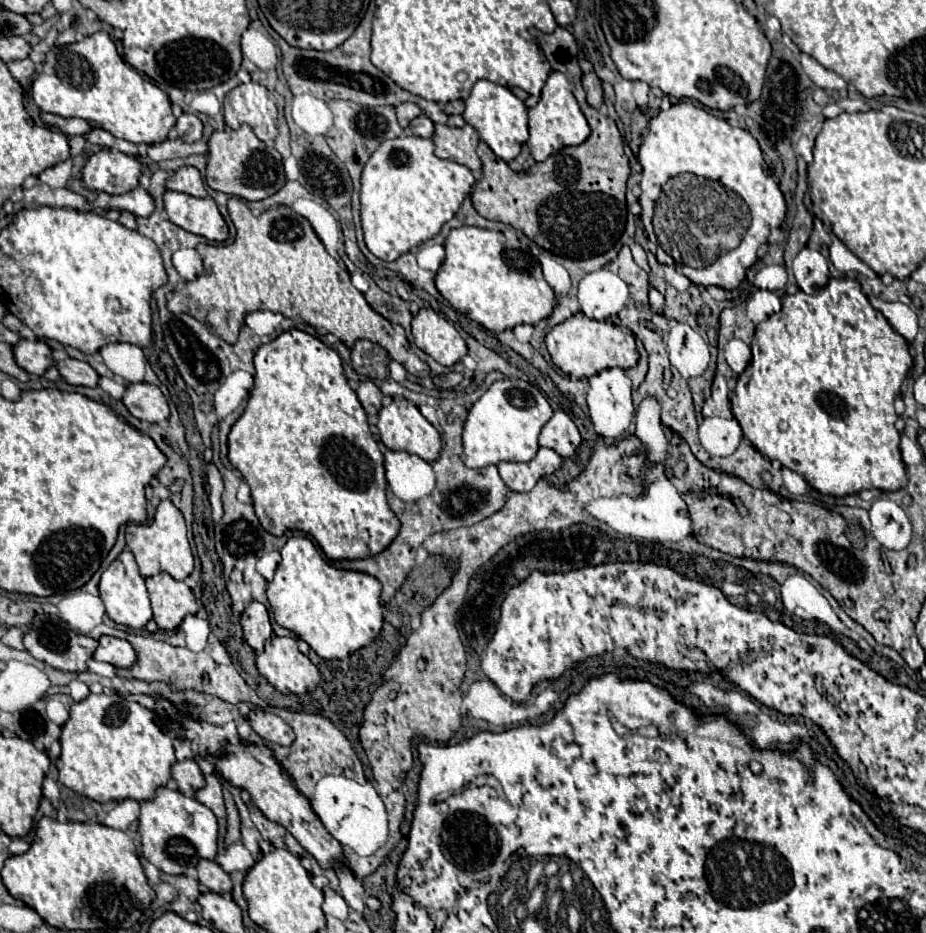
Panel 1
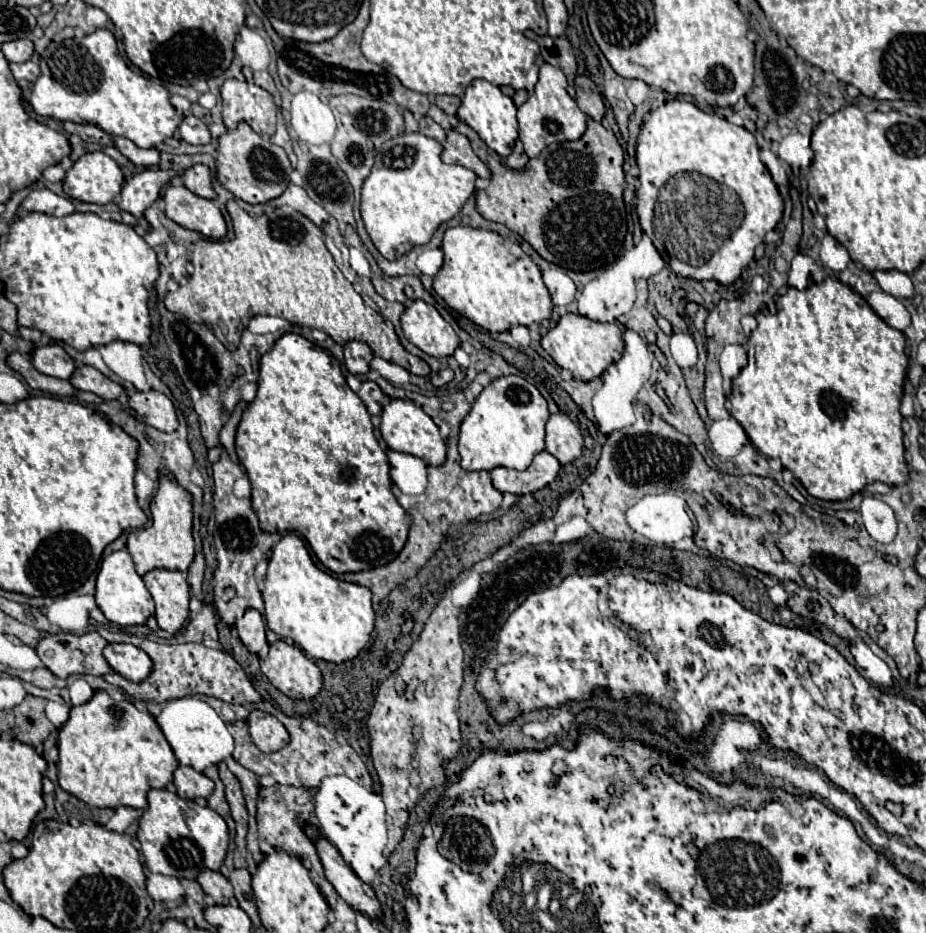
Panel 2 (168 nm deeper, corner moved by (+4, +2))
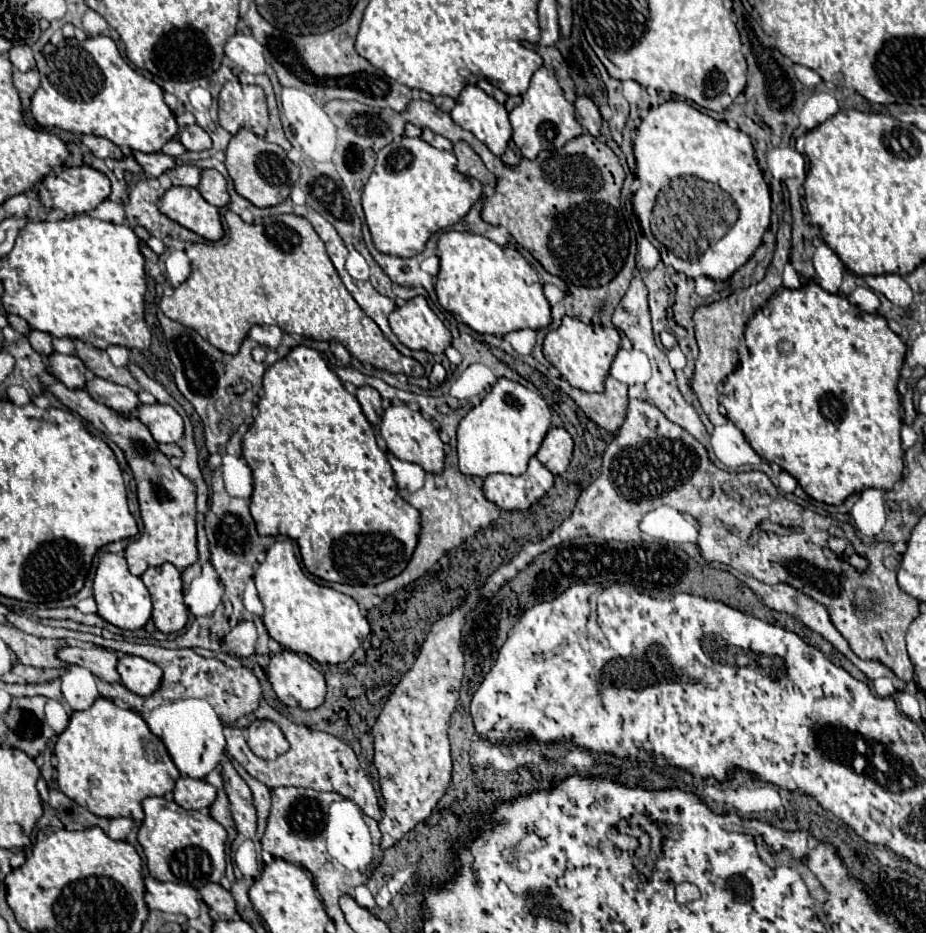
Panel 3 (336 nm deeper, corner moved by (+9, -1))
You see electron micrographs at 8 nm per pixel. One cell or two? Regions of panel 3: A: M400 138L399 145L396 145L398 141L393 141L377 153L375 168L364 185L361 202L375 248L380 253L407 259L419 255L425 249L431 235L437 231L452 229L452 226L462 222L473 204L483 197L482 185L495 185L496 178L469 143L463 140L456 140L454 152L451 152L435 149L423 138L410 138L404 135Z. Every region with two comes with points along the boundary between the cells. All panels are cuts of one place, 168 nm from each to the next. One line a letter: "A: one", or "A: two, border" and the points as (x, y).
A: two, border (454, 152), (456, 158), (455, 167), (463, 174), (472, 176), (482, 184)

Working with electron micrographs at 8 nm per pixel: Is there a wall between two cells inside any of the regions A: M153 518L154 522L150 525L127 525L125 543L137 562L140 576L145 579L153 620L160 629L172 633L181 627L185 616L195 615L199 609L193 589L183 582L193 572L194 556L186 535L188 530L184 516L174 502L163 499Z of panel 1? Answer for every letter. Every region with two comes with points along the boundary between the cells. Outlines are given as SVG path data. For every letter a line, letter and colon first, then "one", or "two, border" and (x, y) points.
A: two, border (144, 578), (159, 571), (165, 571), (175, 579), (182, 581)

